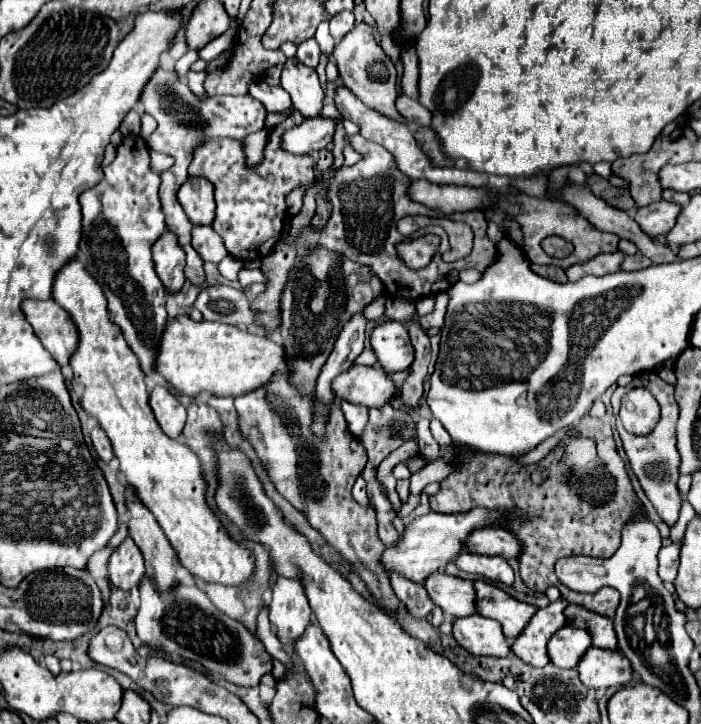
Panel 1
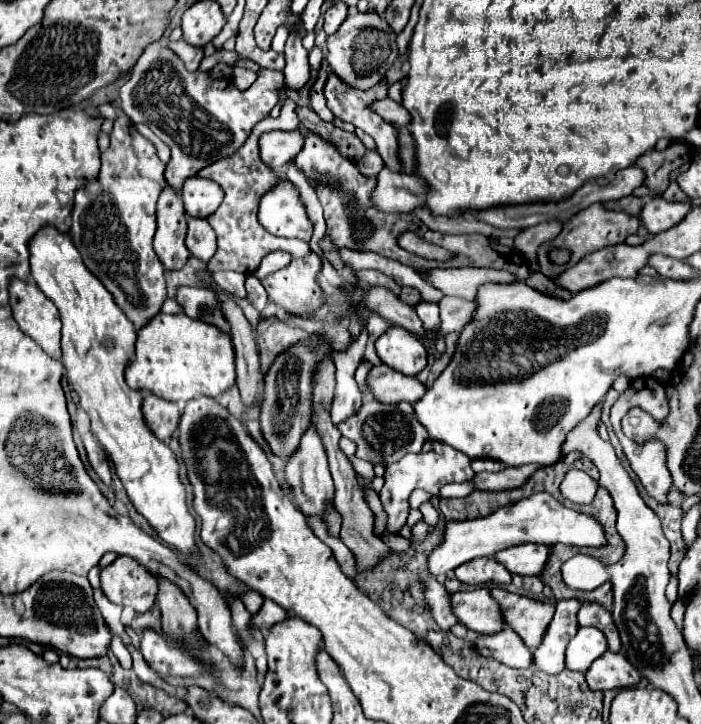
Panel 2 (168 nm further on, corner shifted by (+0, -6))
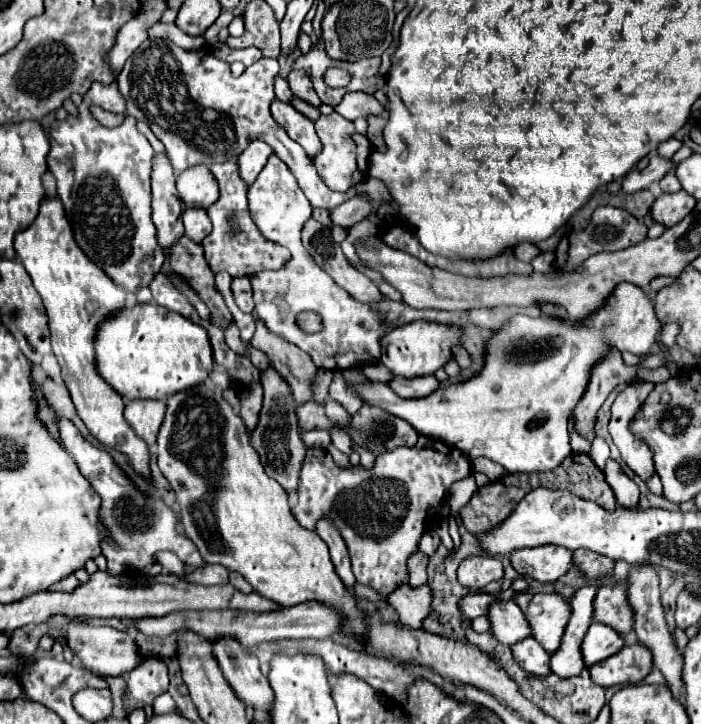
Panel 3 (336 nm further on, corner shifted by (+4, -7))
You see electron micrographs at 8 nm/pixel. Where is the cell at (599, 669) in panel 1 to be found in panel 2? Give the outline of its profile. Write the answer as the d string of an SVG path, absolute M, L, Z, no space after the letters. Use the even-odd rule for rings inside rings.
M603 653L593 665L585 671L585 679L589 689L593 691L609 691L619 687L633 687L639 683L639 671L627 661L621 653Z

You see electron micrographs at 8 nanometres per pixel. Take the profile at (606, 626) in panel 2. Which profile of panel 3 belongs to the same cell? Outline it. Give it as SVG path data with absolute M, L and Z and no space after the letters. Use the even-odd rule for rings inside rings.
M603 584L595 596L593 618L609 624L619 634L627 636L633 630L633 610L629 610L625 586Z

